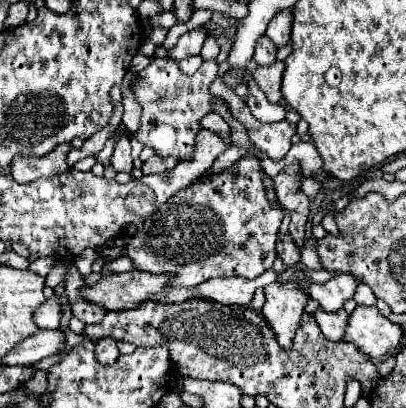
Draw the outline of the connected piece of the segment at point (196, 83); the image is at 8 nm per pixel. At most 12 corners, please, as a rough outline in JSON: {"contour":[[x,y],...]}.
{"contour":[[154,58],[134,80],[136,134],[162,158],[192,160],[214,110],[216,60],[184,74]]}

